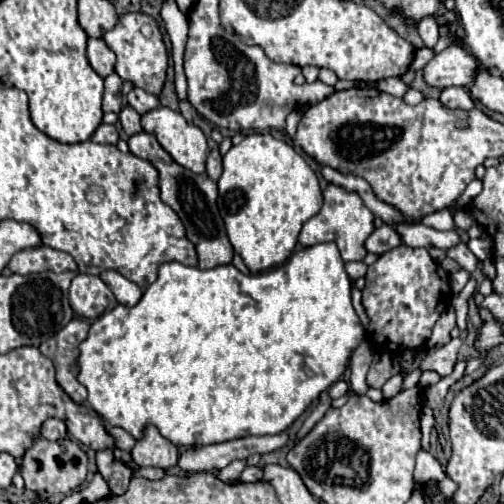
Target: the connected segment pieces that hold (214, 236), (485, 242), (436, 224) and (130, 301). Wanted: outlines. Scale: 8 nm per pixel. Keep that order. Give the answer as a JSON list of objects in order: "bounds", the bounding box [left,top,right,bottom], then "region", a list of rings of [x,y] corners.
[{"bounds":[128,131,234,269],"region":[[[142,131],[138,135],[132,135],[128,139],[128,147],[136,157],[150,161],[158,169],[158,173],[160,173],[160,179],[158,179],[160,197],[166,205],[170,205],[176,211],[176,215],[184,223],[186,237],[194,243],[196,253],[198,253],[198,267],[200,269],[212,269],[212,267],[230,263],[234,251],[232,251],[232,245],[228,241],[224,221],[222,221],[222,217],[218,213],[218,207],[216,207],[216,197],[218,197],[216,183],[208,175],[198,175],[198,173],[192,173],[186,167],[178,165],[162,149],[162,145],[156,141],[156,137],[150,135],[150,133]]]},{"bounds":[468,237,494,261],"region":[[[486,237],[486,239],[470,239],[470,241],[468,241],[468,247],[470,247],[470,251],[472,251],[480,261],[484,261],[484,259],[488,259],[488,257],[492,255],[494,241],[492,241],[492,237]]]},{"bounds":[422,209,456,231],"region":[[[442,209],[442,211],[436,211],[428,217],[422,219],[422,223],[426,223],[428,227],[434,227],[438,231],[450,231],[450,229],[456,229],[454,225],[454,215],[450,209]]]},{"bounds":[100,269,142,307],"region":[[[114,269],[102,271],[102,273],[100,273],[100,279],[112,289],[114,297],[116,297],[118,303],[122,303],[122,305],[132,307],[132,305],[136,305],[136,303],[140,301],[140,297],[142,297],[140,287],[138,287],[136,283],[132,283],[130,279],[122,277],[122,275],[120,275],[118,271],[114,271]]]}]

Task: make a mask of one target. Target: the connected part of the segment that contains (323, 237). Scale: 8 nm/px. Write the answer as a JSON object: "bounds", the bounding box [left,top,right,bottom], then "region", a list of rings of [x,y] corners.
{"bounds":[298,183,374,261],"region":[[[330,183],[324,189],[324,205],[322,205],[320,213],[316,213],[312,219],[308,219],[304,223],[298,241],[304,247],[334,241],[338,245],[340,255],[342,255],[344,261],[362,261],[366,257],[366,253],[368,253],[364,249],[364,241],[368,239],[368,235],[372,231],[374,231],[374,213],[362,203],[358,193],[346,191],[344,187],[338,187],[338,185]]]}

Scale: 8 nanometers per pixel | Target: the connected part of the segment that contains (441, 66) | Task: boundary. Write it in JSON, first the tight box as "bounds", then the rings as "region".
{"bounds":[422,45,480,87],"region":[[[450,45],[426,63],[422,75],[430,87],[470,87],[470,79],[474,79],[474,67],[480,67],[480,61],[468,49]]]}

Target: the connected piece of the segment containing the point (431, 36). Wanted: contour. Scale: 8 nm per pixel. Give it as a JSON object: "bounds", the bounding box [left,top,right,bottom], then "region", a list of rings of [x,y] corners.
{"bounds":[418,15,438,47],"region":[[[430,15],[430,17],[424,17],[418,25],[418,33],[424,41],[424,47],[434,47],[436,41],[438,41],[438,23],[436,23],[436,17]]]}

